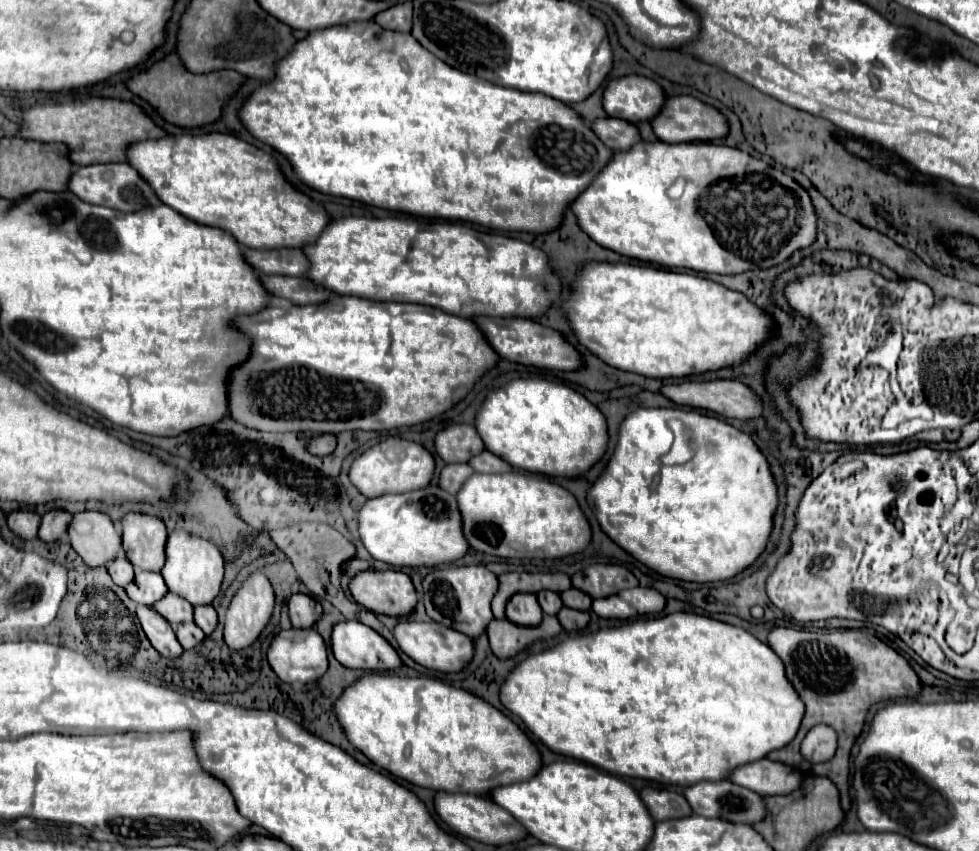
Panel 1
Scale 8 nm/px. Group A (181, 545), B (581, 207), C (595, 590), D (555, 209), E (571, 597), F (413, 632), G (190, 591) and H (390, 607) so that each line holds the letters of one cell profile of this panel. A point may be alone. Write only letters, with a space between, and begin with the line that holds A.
A G
B
C
D
E
F
H

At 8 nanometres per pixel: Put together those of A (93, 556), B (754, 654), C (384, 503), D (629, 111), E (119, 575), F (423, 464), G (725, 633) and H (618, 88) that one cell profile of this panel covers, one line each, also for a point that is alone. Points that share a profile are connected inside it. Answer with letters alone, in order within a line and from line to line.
A
B G
C
D H
E
F

